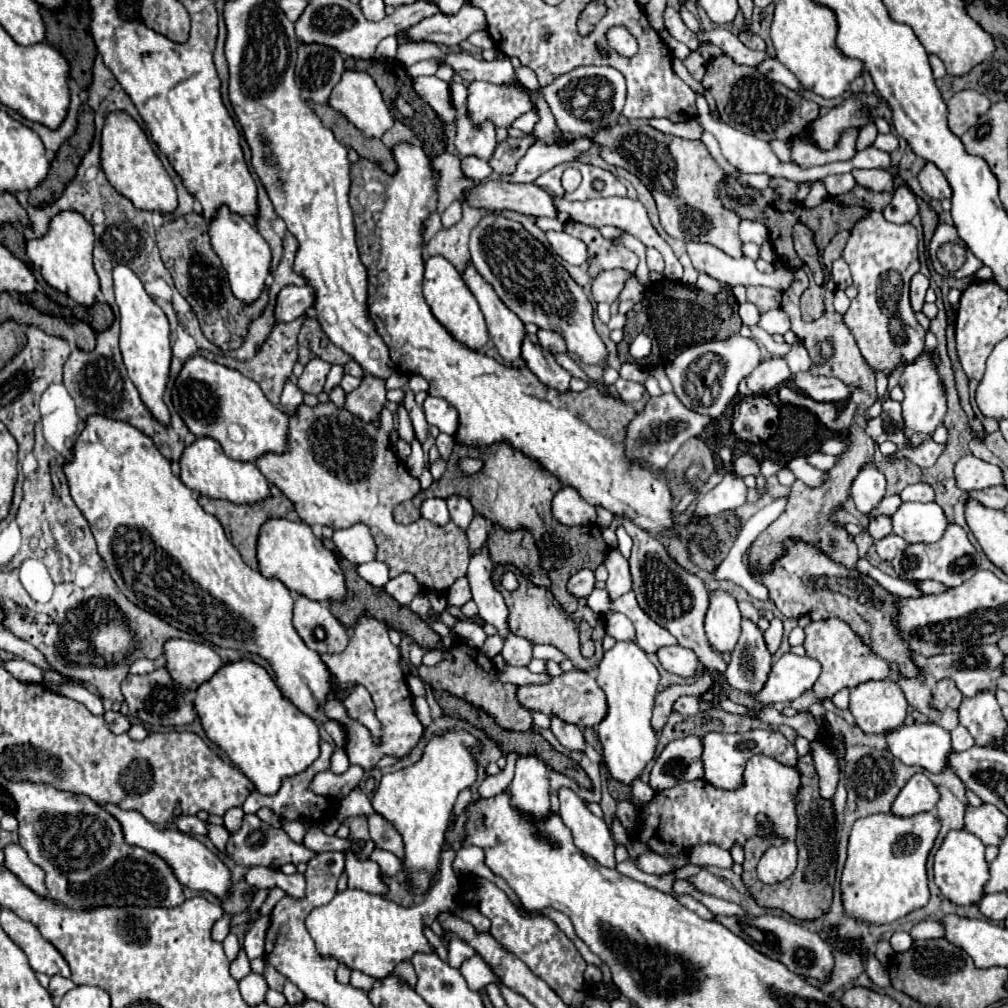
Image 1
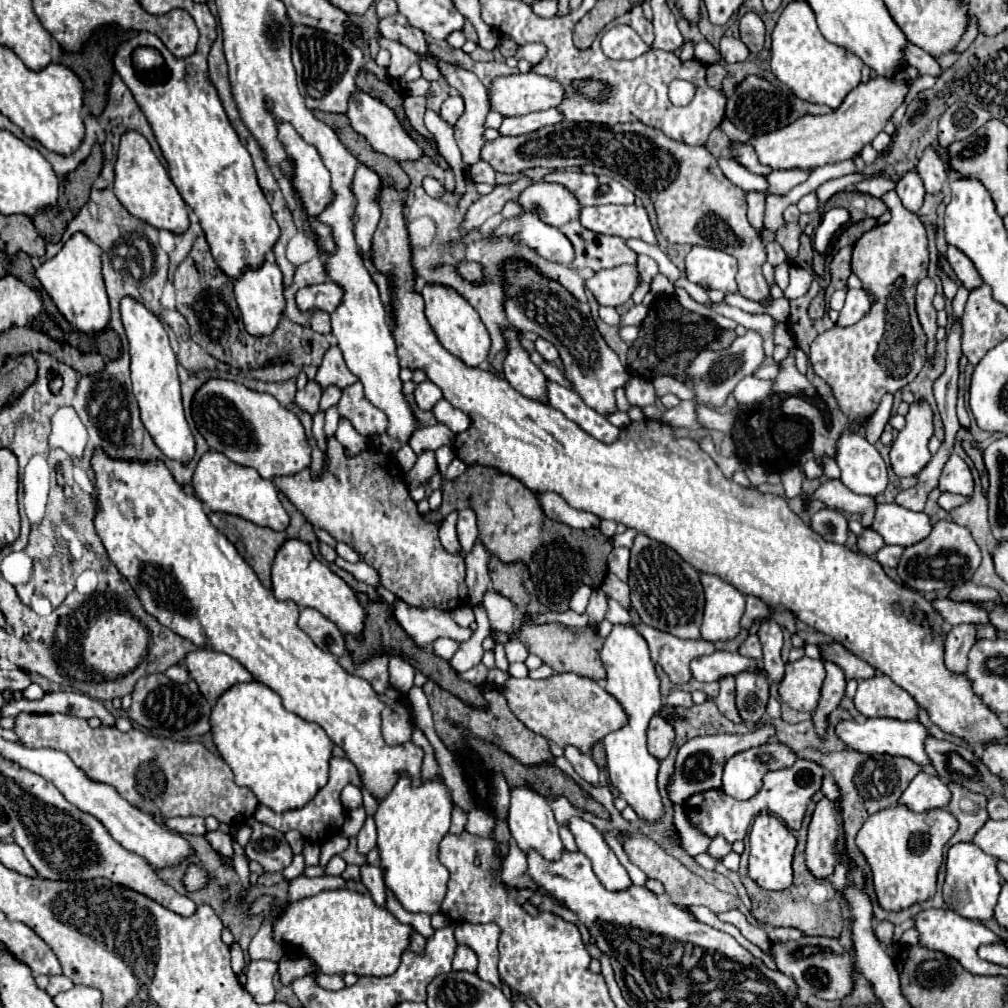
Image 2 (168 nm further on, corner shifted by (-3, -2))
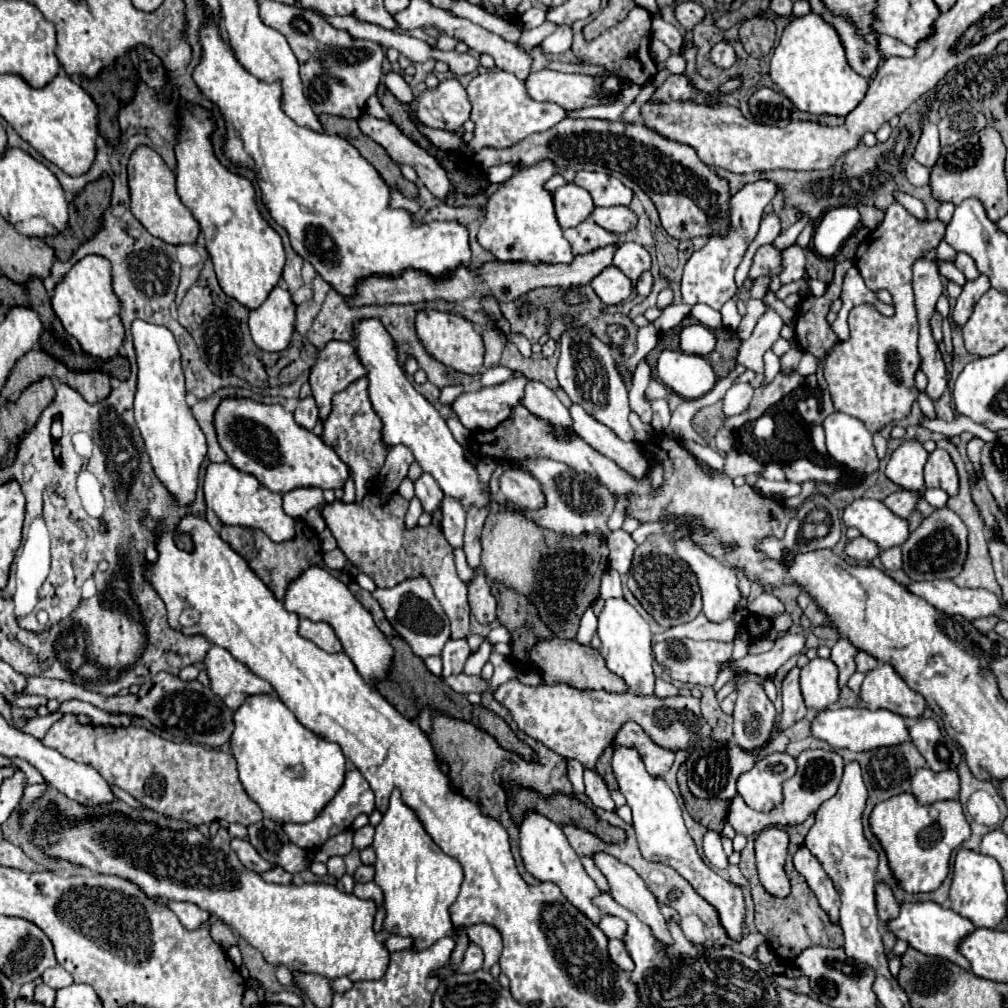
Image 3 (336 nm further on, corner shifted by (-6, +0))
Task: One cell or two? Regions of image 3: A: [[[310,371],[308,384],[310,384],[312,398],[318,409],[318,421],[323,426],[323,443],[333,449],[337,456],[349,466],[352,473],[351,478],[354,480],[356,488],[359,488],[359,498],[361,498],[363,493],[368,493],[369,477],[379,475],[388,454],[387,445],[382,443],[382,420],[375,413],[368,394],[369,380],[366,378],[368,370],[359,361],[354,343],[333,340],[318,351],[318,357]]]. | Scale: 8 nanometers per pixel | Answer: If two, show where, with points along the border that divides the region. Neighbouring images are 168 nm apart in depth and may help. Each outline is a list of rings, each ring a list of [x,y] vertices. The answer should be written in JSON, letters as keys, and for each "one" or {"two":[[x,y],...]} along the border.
{"A":{"two":[[365,377],[359,377],[352,381],[332,396],[330,411],[323,423]]}}

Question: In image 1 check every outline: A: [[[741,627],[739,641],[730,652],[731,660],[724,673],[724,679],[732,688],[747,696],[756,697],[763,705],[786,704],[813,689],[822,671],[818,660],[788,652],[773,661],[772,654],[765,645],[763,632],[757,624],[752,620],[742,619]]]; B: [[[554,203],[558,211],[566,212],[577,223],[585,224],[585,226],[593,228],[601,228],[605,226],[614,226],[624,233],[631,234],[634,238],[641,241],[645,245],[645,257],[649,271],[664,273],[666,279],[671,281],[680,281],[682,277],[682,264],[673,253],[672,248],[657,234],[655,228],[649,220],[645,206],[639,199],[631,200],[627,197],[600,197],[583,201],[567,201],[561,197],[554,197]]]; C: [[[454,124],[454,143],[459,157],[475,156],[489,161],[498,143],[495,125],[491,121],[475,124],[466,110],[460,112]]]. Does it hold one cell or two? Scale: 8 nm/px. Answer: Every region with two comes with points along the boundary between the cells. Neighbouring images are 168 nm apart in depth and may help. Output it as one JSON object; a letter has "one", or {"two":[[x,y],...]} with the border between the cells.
{"A":{"two":[[772,660],[768,676],[764,685],[755,694],[756,696]]},"B":{"two":[[646,247],[654,247],[660,253],[664,262],[664,272]]},"C":"one"}

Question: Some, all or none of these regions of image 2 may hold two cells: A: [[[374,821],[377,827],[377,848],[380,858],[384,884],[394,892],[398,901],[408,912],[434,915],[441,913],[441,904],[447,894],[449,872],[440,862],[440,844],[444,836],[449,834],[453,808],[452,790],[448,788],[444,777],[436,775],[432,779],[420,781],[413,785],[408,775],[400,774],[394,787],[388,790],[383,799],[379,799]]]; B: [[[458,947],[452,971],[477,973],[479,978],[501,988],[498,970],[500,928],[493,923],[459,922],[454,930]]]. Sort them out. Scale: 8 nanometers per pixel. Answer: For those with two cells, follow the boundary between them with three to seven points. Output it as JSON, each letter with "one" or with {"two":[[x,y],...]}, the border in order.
{"A":"one","B":{"two":[[458,945],[467,945],[473,951],[477,958],[477,972]]}}

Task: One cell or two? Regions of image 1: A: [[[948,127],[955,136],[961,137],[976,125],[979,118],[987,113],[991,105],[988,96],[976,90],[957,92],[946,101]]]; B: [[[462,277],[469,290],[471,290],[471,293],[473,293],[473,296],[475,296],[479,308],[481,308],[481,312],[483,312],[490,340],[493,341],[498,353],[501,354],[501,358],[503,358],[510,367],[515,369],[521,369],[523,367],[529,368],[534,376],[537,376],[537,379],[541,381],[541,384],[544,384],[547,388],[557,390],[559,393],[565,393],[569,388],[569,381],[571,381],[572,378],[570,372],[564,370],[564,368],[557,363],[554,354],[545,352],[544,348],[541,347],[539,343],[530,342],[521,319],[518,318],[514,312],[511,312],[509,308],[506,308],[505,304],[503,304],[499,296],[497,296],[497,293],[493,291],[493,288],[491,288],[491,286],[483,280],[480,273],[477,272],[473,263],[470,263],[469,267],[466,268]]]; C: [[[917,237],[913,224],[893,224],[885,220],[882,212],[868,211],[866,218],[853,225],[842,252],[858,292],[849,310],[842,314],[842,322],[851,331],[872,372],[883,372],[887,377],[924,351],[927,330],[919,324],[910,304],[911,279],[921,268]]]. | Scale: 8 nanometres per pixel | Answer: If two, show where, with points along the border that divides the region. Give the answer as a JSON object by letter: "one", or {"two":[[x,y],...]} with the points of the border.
{"A":"one","B":{"two":[[526,336],[521,344],[521,357],[526,366]]},"C":"one"}

